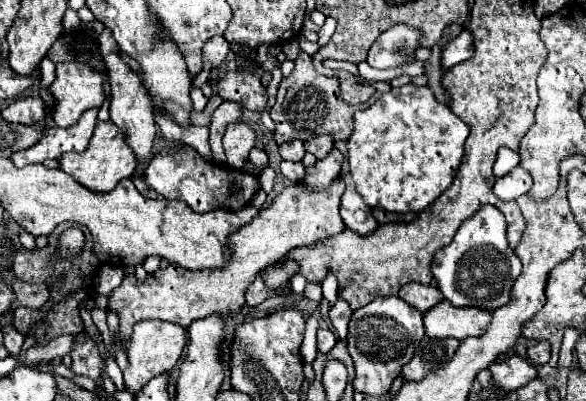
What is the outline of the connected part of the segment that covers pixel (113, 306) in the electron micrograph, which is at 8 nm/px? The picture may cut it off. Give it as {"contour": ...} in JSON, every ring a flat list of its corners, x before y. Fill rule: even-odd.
{"contour":[[335,178,329,188,321,192,309,192,301,184,287,186,271,206,259,210,259,214,241,230,229,236,231,256,223,268,187,270,177,264,167,264,153,274,147,274,145,282,139,282,135,274,127,274,123,282,109,294,109,310,119,316,119,332,123,350,127,350,133,326,141,320,157,318,181,324,187,328,193,320,205,318,213,312,239,314,245,304,245,292,255,282,257,274,267,266,281,262,293,248,313,246,325,238,331,238,345,230,339,216,339,200,345,192,345,182]]}

